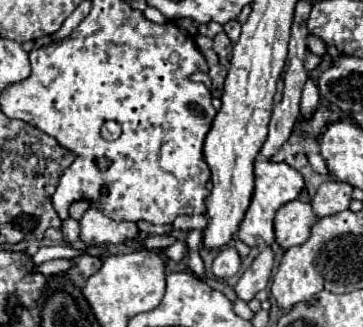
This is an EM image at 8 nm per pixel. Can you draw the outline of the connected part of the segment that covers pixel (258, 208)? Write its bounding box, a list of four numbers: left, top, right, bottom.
[238,159,306,247]

